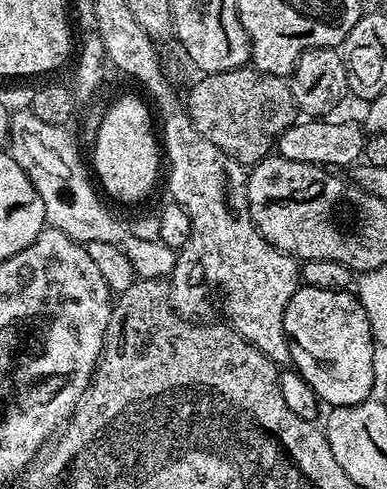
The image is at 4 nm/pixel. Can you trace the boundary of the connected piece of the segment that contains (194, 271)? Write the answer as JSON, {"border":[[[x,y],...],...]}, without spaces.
{"border":[[[187,112],[172,113],[164,121],[164,137],[162,133],[162,153],[166,158],[166,181],[168,177],[168,189],[172,192],[171,200],[175,204],[180,205],[186,211],[186,215],[190,215],[190,239],[178,250],[176,254],[176,265],[172,268],[170,274],[170,296],[172,298],[172,308],[182,317],[189,319],[208,319],[211,313],[217,313],[217,318],[223,319],[227,324],[231,325],[232,330],[238,335],[242,335],[253,345],[258,347],[258,351],[262,351],[268,356],[277,367],[288,367],[292,365],[292,352],[288,346],[288,336],[284,330],[284,316],[286,315],[286,307],[290,303],[290,299],[297,291],[301,284],[302,278],[298,268],[297,258],[290,257],[282,252],[281,249],[275,249],[269,241],[264,238],[258,231],[258,227],[254,223],[254,219],[250,215],[250,207],[248,206],[248,173],[245,166],[241,165],[238,160],[230,155],[224,154],[205,136],[200,135],[195,127],[192,126],[192,120],[188,117]]]}

